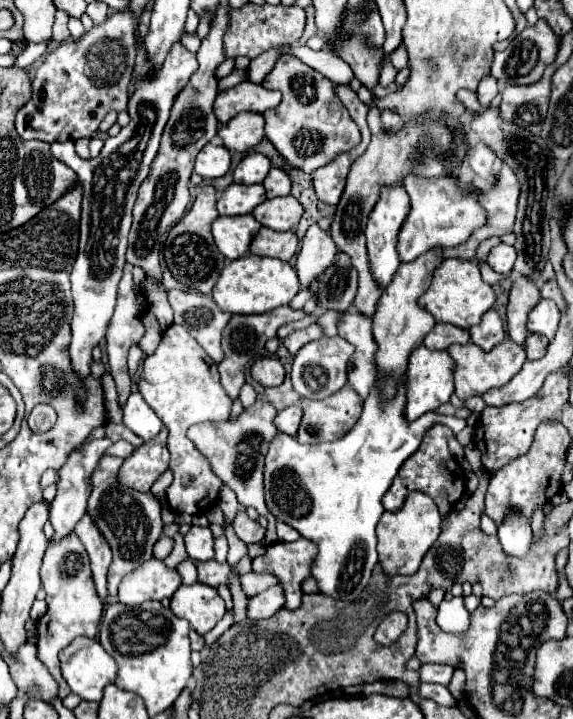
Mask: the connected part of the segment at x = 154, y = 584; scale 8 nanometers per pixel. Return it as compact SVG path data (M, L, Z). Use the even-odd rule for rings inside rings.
M151 558L143 566L125 574L119 584L119 600L137 606L145 600L163 600L171 598L181 586L181 576L177 570L169 570L161 560Z

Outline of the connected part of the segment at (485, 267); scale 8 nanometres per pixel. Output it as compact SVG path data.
M480 262L479 268L481 271L482 278L485 282L490 285L494 285L495 282L500 280L504 280L509 277L509 275L502 275L496 273L488 264L487 262Z

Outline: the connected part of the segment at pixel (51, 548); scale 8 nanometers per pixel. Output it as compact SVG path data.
M69 534L61 538L59 542L49 542L45 556L43 556L43 566L41 566L41 584L47 592L47 612L37 624L38 658L49 670L49 674L55 678L59 684L59 696L67 696L71 690L65 684L61 672L59 672L59 658L57 654L73 642L77 636L95 636L97 626L103 614L103 600L99 598L93 576L91 576L91 566L89 566L89 556L85 554L85 548L81 546L79 538L75 534Z

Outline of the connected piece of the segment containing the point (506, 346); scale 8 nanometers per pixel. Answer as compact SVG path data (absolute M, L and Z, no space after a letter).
M503 340L501 344L497 344L493 350L485 352L483 348L479 348L477 344L469 342L469 344L453 344L447 348L449 356L455 360L455 394L461 400L467 400L471 396L477 394L485 394L489 388L499 388L505 386L523 366L525 362L525 348L521 344L515 344L513 340Z

